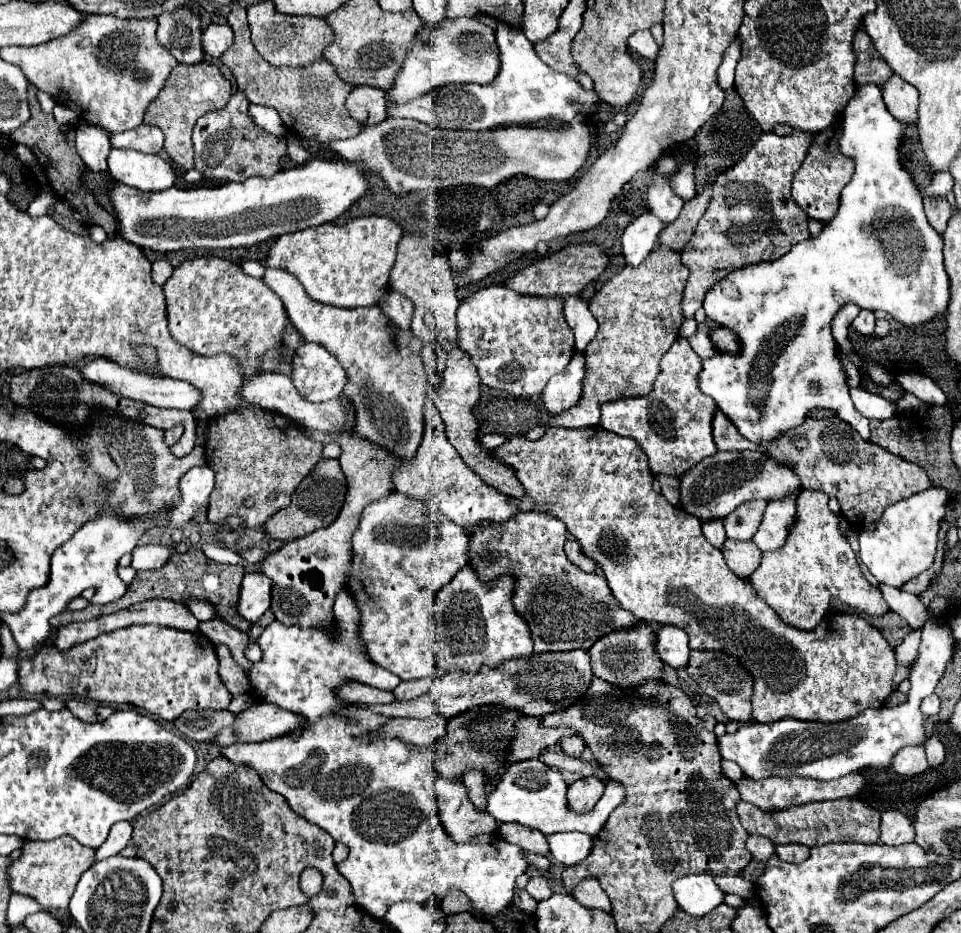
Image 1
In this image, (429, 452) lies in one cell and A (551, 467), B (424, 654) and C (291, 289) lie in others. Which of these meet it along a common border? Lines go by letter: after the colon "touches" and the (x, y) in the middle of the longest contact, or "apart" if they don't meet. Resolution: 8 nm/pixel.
A: touches (513, 504)
B: touches (429, 508)
C: touches (423, 430)

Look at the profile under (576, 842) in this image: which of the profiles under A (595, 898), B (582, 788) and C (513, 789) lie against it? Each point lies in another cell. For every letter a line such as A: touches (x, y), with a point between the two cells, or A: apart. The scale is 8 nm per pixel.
A: apart
B: apart
C: touches (571, 831)

